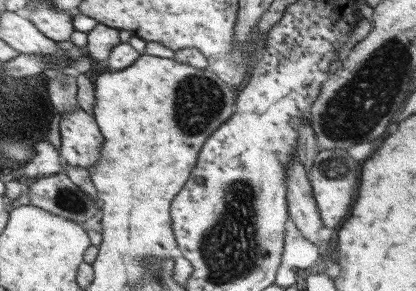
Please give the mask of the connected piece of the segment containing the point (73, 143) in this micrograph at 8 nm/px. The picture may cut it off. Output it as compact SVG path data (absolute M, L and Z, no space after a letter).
M78 107L74 111L60 112L60 131L65 163L82 168L93 168L101 162L105 135L93 115Z

